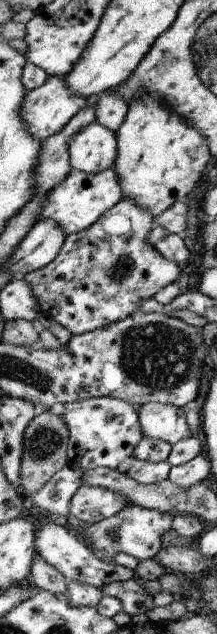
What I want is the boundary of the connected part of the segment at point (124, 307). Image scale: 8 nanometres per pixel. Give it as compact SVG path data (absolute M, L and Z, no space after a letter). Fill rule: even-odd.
M122 199L87 229L69 234L59 255L49 265L25 277L34 287L41 315L53 317L59 325L69 329L73 336L81 335L123 321L135 313L144 300L154 298L155 293L169 283L174 283L181 275L181 265L162 256L147 241L147 235L154 226L155 221L147 208L142 208L132 200Z

